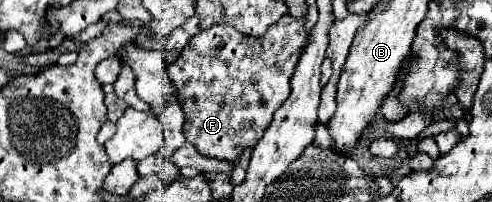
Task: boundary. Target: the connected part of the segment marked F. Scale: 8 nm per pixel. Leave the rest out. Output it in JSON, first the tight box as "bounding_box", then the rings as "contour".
{"bounding_box":[168,16,306,162],"contour":[[[284,16],[262,38],[244,36],[232,26],[212,26],[192,36],[178,60],[168,66],[184,110],[184,134],[200,154],[236,162],[244,148],[262,138],[290,90],[298,54],[306,42],[306,20]]]}

